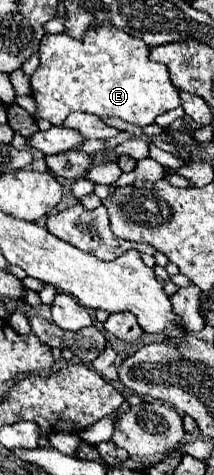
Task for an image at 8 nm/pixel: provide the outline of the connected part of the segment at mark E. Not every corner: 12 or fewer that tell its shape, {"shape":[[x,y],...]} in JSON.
{"shape":[[112,27],[44,35],[36,119],[144,127],[180,95],[148,45]]}

